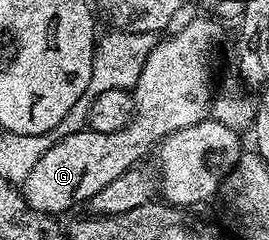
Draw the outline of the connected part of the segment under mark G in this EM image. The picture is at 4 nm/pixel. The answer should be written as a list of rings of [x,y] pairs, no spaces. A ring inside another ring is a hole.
[[[203,18],[190,20],[173,35],[165,34],[161,43],[152,43],[152,51],[146,57],[132,91],[132,120],[118,129],[118,133],[98,133],[91,129],[78,131],[58,141],[39,158],[22,184],[23,197],[35,211],[60,217],[76,202],[87,204],[94,193],[106,189],[110,181],[137,166],[143,160],[140,158],[148,150],[157,148],[164,138],[203,121],[214,98],[212,58],[224,35],[221,20]]]

